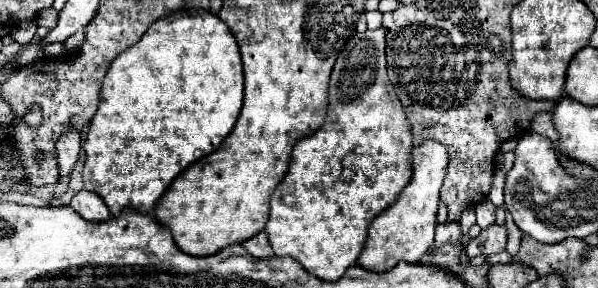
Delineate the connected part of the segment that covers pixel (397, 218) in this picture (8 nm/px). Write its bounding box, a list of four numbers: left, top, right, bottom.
[357,140,449,272]

